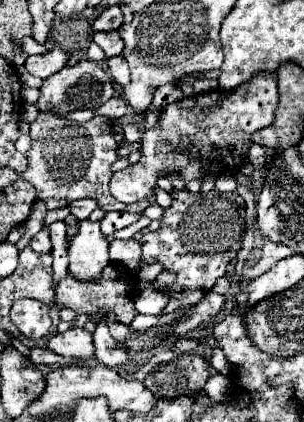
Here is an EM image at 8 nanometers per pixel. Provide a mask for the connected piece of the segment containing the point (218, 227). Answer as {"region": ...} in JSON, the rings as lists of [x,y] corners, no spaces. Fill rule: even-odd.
{"region":[[[171,191],[171,197],[173,205],[165,209],[159,231],[141,237],[143,265],[163,263],[167,271],[177,275],[177,281],[171,287],[161,289],[169,295],[165,313],[185,305],[195,305],[205,293],[209,293],[207,289],[211,289],[215,281],[225,275],[227,265],[237,257],[237,251],[241,249],[241,233],[245,229],[243,215],[235,209],[231,197],[223,193],[209,191],[181,197],[181,191]]]}

